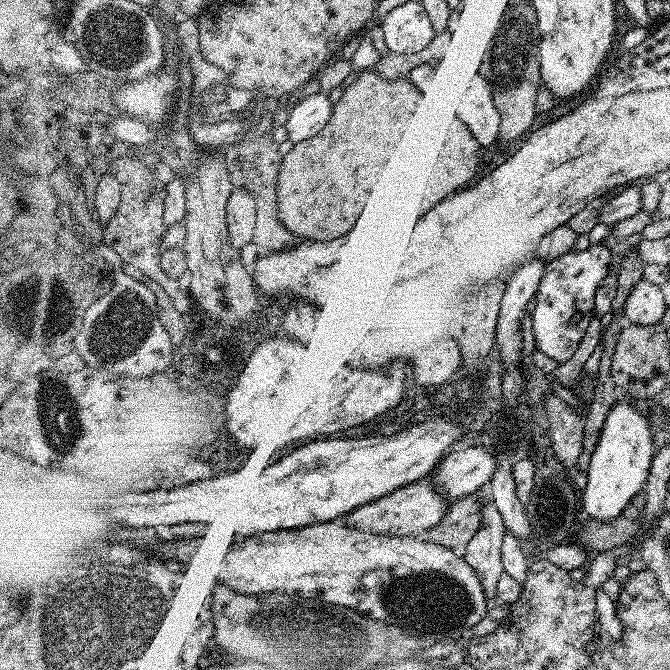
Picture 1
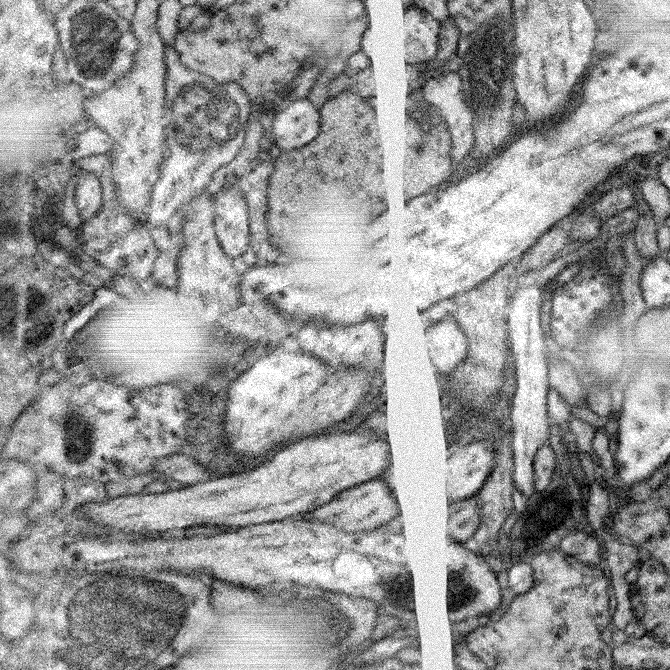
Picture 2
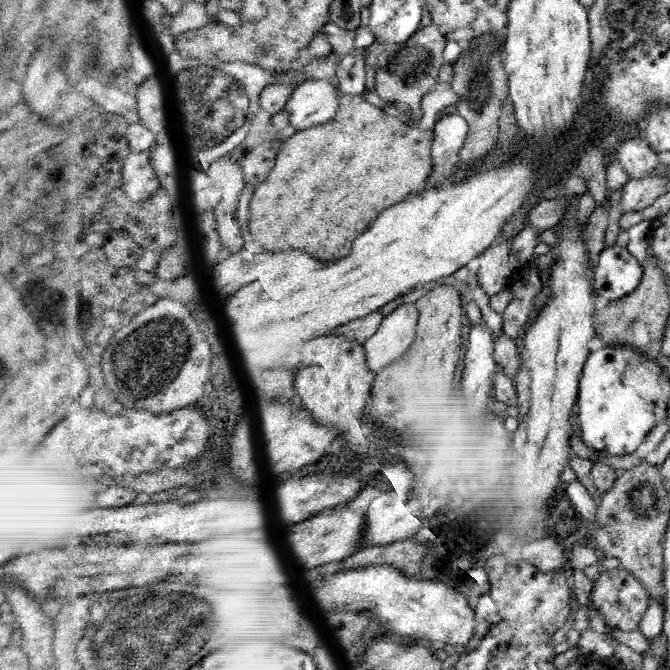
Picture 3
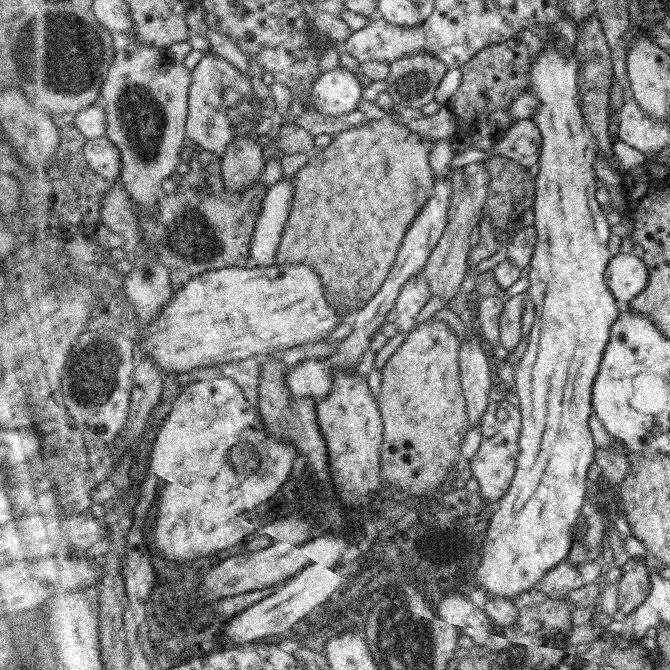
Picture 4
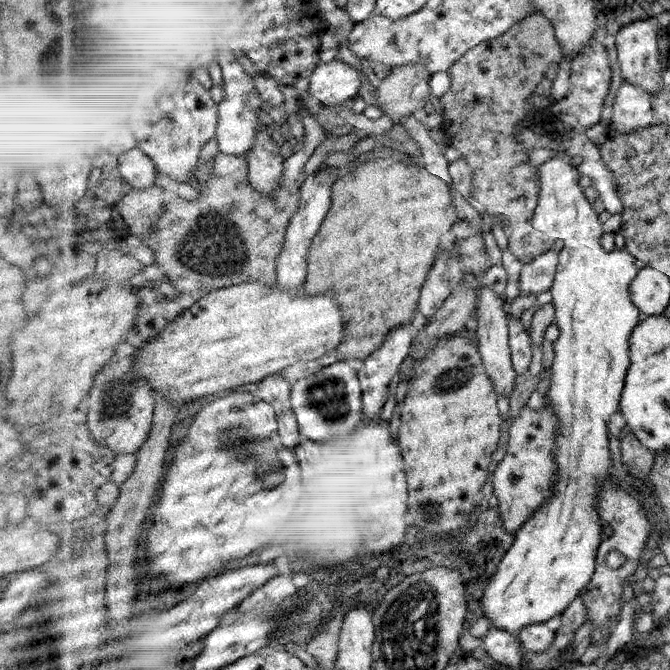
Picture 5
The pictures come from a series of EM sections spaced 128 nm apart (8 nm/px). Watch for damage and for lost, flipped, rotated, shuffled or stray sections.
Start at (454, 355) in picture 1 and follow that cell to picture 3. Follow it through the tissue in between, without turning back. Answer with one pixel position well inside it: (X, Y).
(395, 336)

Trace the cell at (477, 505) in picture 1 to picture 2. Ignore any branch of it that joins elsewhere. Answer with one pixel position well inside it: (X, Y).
(462, 519)

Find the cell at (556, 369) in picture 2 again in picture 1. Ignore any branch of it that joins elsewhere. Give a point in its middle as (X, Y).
(566, 429)

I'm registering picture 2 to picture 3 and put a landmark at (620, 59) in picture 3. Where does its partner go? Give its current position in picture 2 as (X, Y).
(626, 74)

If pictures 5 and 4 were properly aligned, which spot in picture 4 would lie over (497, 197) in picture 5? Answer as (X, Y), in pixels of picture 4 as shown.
(502, 200)

